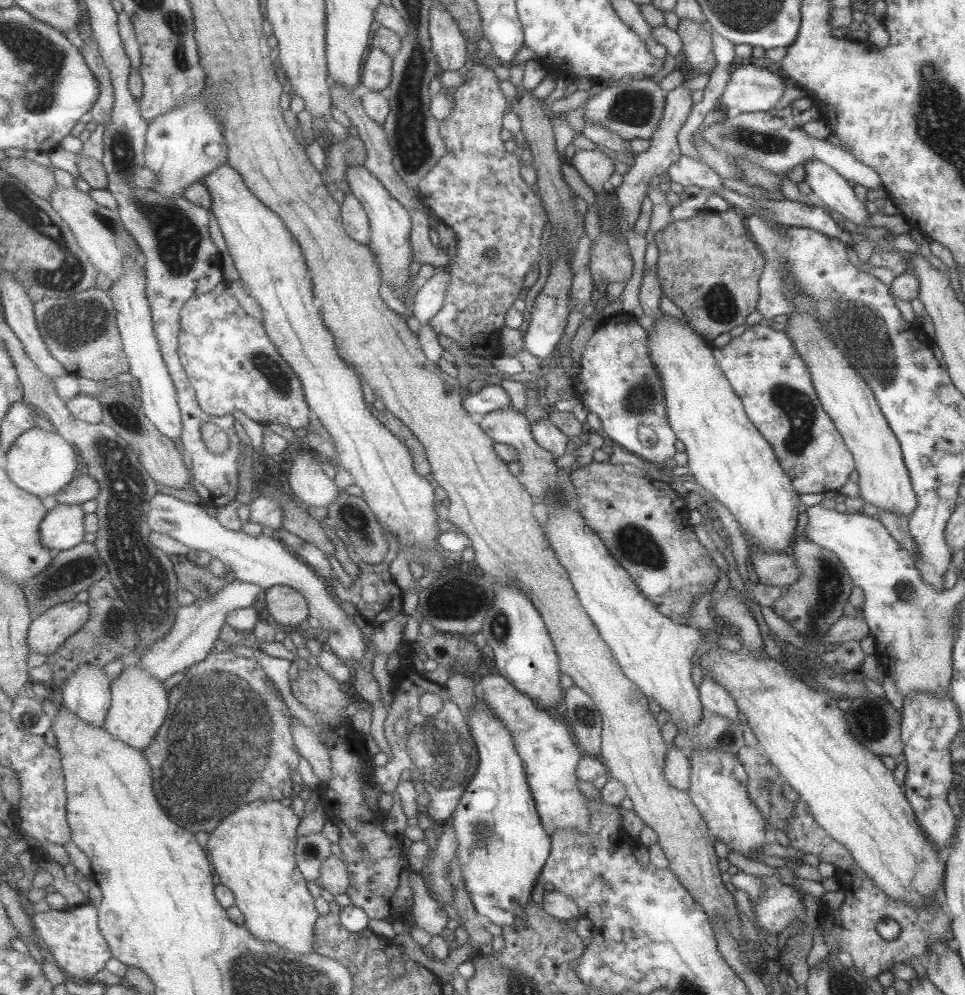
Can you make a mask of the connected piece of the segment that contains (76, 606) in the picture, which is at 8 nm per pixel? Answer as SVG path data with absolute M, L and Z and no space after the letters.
M76 599L49 608L32 622L29 648L49 658L87 624L91 612L88 602Z

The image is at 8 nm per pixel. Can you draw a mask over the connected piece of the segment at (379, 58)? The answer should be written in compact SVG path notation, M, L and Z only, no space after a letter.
M373 47L364 64L363 85L369 90L383 92L393 81L394 58L381 48Z

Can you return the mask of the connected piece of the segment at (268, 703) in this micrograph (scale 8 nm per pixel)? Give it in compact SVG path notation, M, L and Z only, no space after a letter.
M222 643L211 653L204 662L188 670L185 680L171 690L168 719L153 744L144 750L153 768L155 792L165 813L194 833L203 830L212 833L225 818L256 800L281 800L291 796L293 772L301 758L293 739L293 718L297 716L287 706L279 688L269 683L264 667L255 660L238 656Z

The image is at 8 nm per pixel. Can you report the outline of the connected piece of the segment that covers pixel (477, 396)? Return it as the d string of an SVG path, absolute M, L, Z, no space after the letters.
M494 382L482 387L475 386L469 389L465 396L463 407L471 414L487 414L489 412L501 410L501 408L511 408L511 396L505 392L505 388Z

